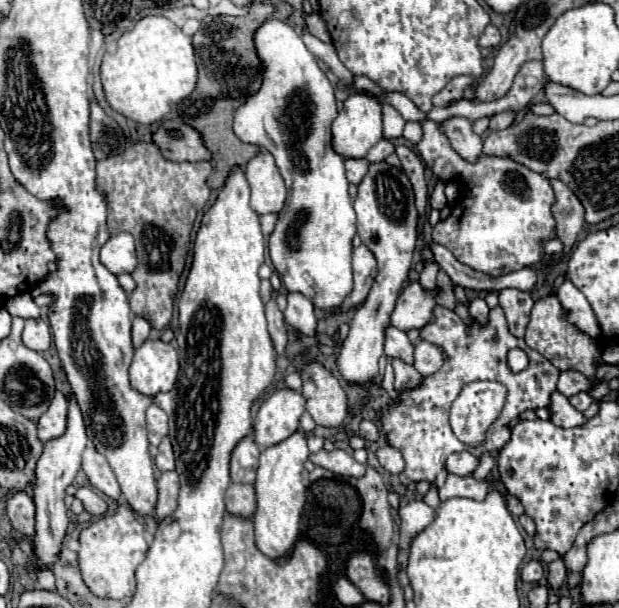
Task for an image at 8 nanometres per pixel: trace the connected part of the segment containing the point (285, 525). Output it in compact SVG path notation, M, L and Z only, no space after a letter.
M303 431L293 433L289 439L261 453L255 481L257 509L253 515L253 525L255 525L255 545L269 559L283 557L297 543L301 509L305 505L305 485L301 483L301 471L307 457L309 451Z

